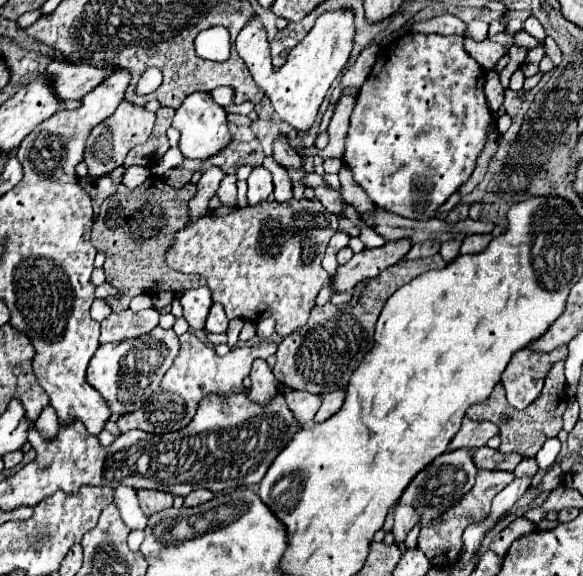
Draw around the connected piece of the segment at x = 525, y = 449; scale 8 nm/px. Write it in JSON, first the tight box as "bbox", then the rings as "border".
{"bbox":[467,360,567,458],"border":[[[557,360],[549,368],[541,394],[525,410],[515,410],[513,406],[509,406],[503,384],[497,384],[493,388],[493,394],[483,404],[475,404],[467,410],[467,418],[471,418],[475,422],[483,422],[483,420],[493,422],[499,428],[499,436],[501,436],[499,450],[501,452],[517,452],[525,458],[533,458],[537,454],[537,450],[543,446],[543,442],[551,436],[557,436],[557,432],[563,426],[562,416],[567,408],[567,384],[565,384],[565,376],[563,376],[563,364],[565,364],[565,360]]]}

